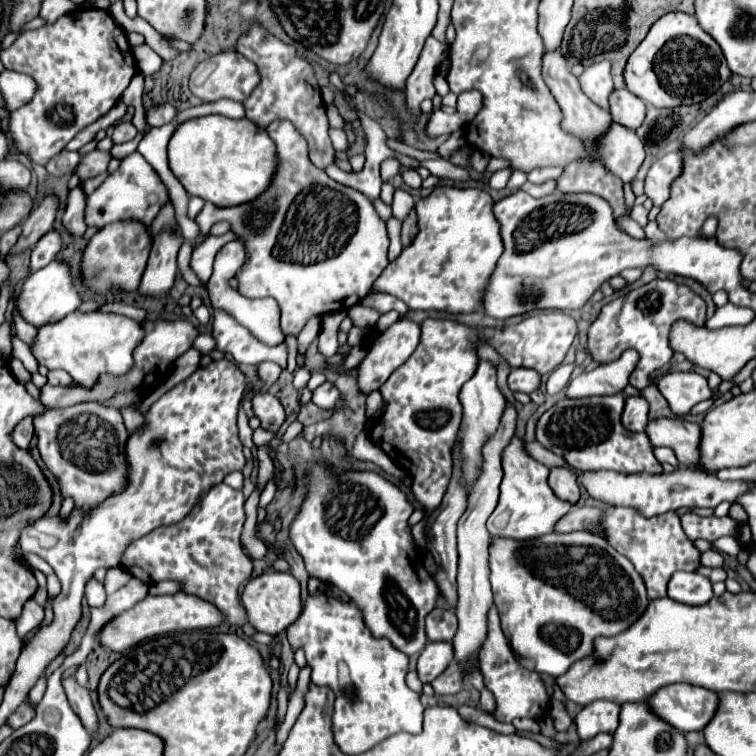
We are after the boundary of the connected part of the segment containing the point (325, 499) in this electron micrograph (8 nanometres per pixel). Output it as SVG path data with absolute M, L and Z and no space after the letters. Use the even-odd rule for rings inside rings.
M321 459L309 467L309 493L289 527L289 539L305 559L309 575L345 591L363 611L365 623L373 635L379 637L379 633L383 633L393 647L405 655L415 655L425 649L425 615L435 609L439 597L437 583L427 573L423 559L411 541L411 513L413 505L407 495L383 475L375 471L337 469L337 465Z

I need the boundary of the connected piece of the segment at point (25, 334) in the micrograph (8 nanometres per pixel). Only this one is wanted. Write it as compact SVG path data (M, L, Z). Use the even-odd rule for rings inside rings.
M13 307L13 323L15 323L15 333L19 339L23 339L25 343L31 343L35 337L35 327L27 325L25 319L21 319L21 315L17 315L17 307Z

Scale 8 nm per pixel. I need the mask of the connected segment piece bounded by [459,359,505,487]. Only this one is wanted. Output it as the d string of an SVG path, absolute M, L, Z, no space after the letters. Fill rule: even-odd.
M479 359L475 375L463 385L459 399L463 405L463 423L459 429L461 453L463 453L463 479L471 487L477 473L479 473L479 467L481 467L481 445L497 429L499 417L501 417L503 407L505 407L505 397L501 395L501 391L497 387L497 369L491 361Z

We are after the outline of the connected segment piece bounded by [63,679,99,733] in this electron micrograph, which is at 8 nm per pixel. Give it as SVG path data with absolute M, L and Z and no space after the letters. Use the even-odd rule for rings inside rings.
M63 679L63 687L65 687L65 693L69 697L71 709L79 715L83 727L89 733L95 733L99 729L99 717L97 717L93 701L89 697L89 691L85 687L81 687L75 679Z

